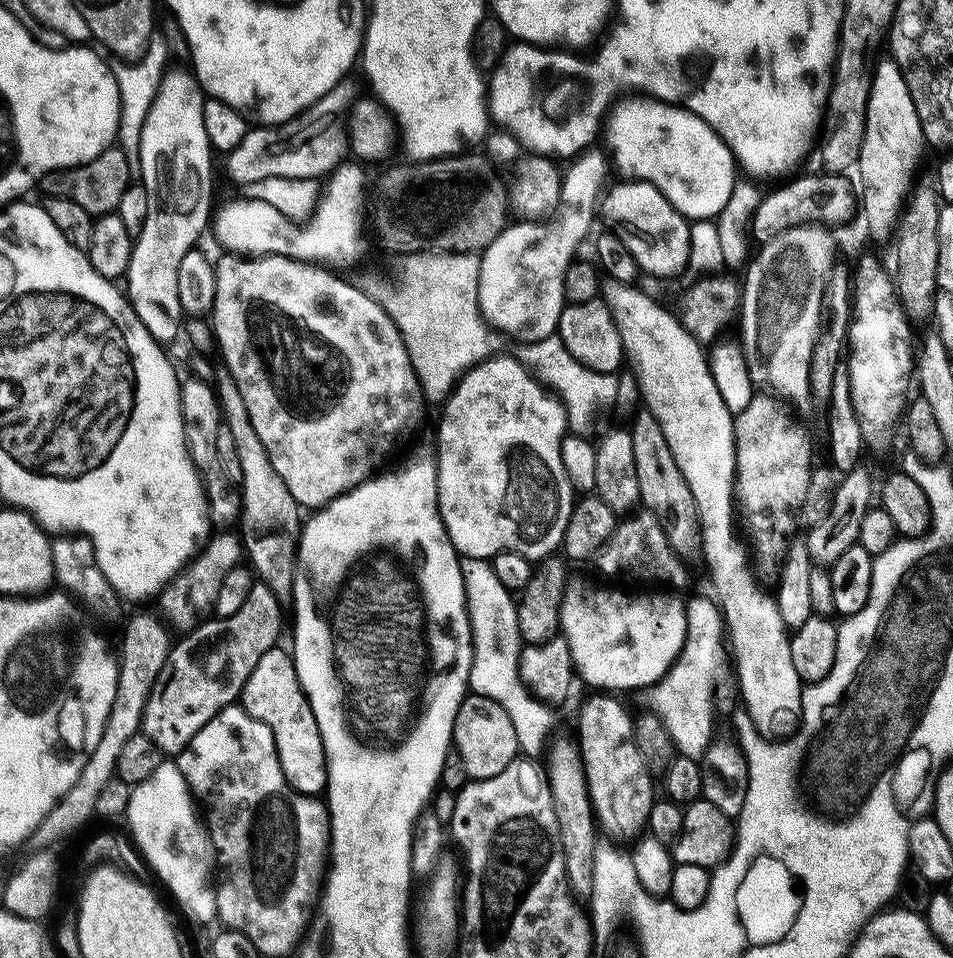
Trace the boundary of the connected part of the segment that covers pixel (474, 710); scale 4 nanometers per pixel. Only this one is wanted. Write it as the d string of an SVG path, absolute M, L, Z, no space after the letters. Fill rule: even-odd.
M473 694L465 695L458 706L452 742L458 754L462 754L462 766L466 766L466 774L472 780L485 780L494 778L494 774L502 774L502 770L506 770L506 766L510 766L521 751L507 711L498 702Z

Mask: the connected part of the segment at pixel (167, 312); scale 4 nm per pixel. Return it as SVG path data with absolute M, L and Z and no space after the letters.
M191 71L168 72L160 77L160 85L156 91L154 102L144 119L142 134L140 135L140 171L139 179L145 189L153 197L150 204L151 211L160 215L156 220L156 234L159 238L148 246L137 241L132 248L132 261L126 273L128 288L126 295L132 309L138 314L138 318L150 330L150 334L156 340L167 342L182 332L182 313L178 302L178 266L182 258L197 247L196 239L204 232L204 227L209 227L208 211L212 208L212 156L214 149L212 143L206 138L206 126L202 122L202 110L204 109L205 93L196 81Z

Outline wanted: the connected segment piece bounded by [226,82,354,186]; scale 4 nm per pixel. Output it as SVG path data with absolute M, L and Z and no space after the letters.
M344 82L336 84L318 102L284 124L249 127L242 142L227 153L229 178L237 186L262 182L275 176L316 180L339 168L350 152L346 117L354 103L354 96L348 93L346 85Z

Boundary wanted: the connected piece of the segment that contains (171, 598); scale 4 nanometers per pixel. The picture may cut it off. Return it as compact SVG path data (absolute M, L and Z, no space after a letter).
M232 530L217 531L197 551L191 563L173 577L171 582L164 587L163 592L159 593L160 608L164 611L164 614L162 613L163 619L173 629L176 627L177 633L187 634L191 632L197 624L201 623L215 609L216 599L222 587L223 579L226 578L228 571L234 570L236 565L241 563L241 560L241 537Z

